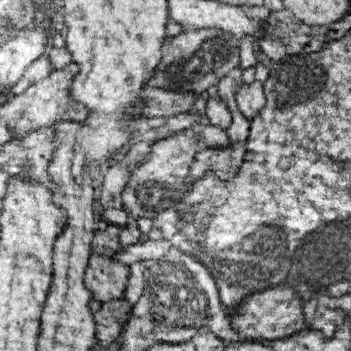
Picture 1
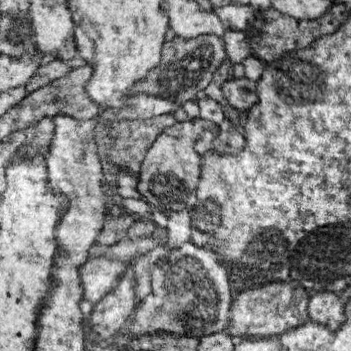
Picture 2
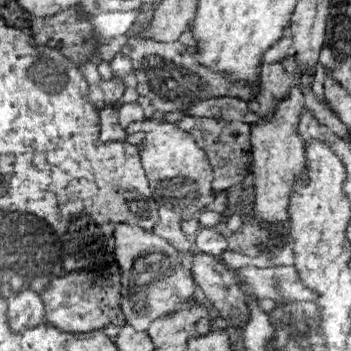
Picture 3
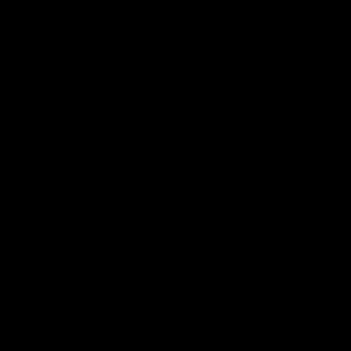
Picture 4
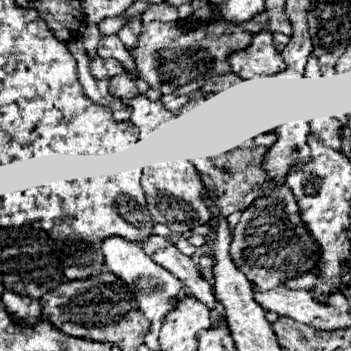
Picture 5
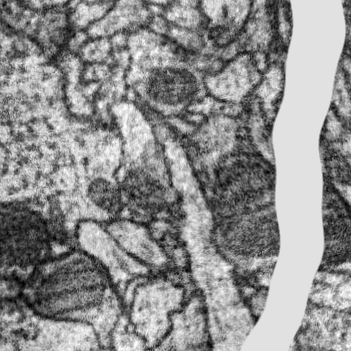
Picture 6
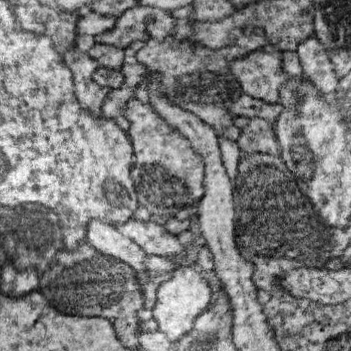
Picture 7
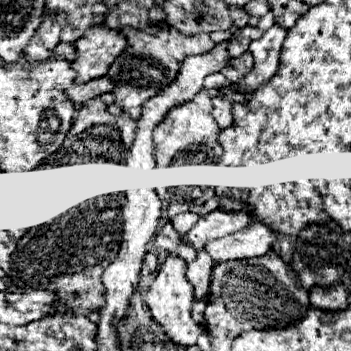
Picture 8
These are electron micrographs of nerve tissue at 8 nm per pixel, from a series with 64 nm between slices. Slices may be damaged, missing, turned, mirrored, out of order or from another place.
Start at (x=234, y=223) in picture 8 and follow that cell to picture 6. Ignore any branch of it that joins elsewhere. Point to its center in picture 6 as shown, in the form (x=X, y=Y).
(x=133, y=238)

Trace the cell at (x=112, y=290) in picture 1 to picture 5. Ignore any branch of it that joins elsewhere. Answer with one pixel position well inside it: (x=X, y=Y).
(x=302, y=307)

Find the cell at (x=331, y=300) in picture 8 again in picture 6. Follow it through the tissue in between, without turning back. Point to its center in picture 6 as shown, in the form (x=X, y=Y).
(x=0, y=290)

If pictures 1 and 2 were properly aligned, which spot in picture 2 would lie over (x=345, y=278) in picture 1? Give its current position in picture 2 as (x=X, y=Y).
(x=346, y=279)

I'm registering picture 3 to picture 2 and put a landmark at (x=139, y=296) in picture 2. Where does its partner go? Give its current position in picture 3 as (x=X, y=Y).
(x=210, y=292)

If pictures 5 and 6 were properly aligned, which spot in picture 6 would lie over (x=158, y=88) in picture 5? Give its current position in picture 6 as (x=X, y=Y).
(x=143, y=98)

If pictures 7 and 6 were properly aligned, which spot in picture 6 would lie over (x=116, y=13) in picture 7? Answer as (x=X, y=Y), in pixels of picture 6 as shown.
(x=104, y=1)

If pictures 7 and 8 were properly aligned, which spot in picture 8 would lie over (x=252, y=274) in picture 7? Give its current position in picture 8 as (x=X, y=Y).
(x=101, y=288)

